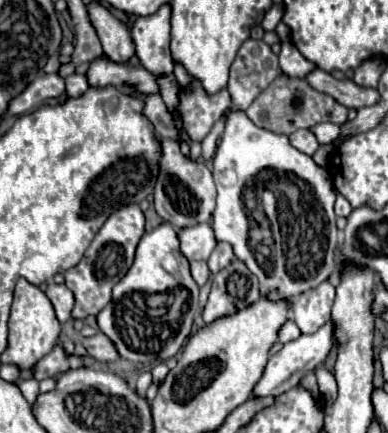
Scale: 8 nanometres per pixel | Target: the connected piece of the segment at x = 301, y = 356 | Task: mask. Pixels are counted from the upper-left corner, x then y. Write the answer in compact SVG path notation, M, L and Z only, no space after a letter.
M327 321L323 327L319 327L317 333L311 335L301 335L295 341L289 341L283 345L283 349L275 355L269 357L267 367L263 371L263 377L259 379L259 383L255 385L253 397L267 397L267 395L281 395L289 389L293 389L295 385L299 385L299 381L303 379L305 373L315 371L315 367L319 367L327 355L331 353L331 349L335 347L335 335L333 335L333 321Z

